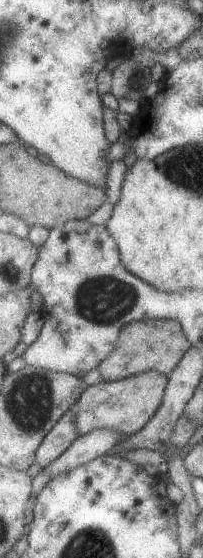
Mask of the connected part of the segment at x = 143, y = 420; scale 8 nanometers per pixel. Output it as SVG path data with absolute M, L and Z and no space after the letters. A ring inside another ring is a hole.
M153 370L124 380L105 381L91 386L74 405L76 422L81 434L99 428L111 428L133 436L138 434L157 415L164 404L170 376Z

